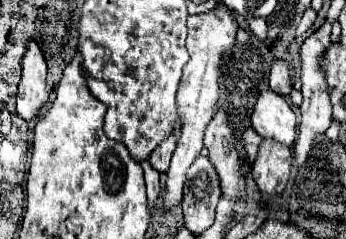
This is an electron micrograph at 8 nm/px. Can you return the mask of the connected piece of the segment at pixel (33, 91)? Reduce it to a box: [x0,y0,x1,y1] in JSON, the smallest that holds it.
[17,41,49,121]

